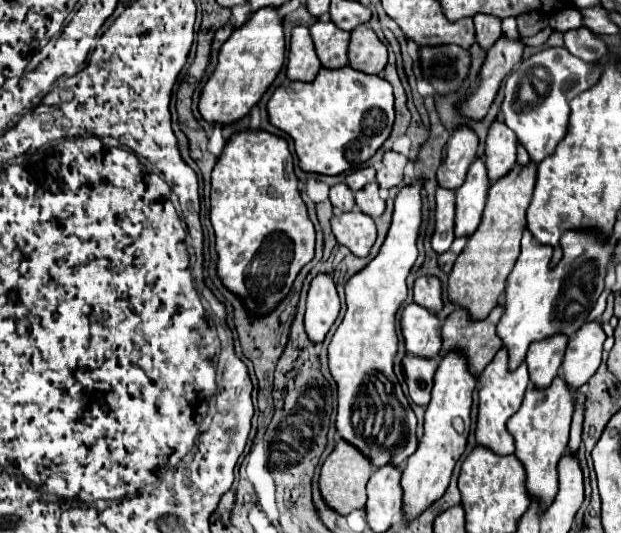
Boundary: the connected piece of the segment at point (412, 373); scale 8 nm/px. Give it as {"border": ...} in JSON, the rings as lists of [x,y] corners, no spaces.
{"border":[[[405,355],[403,361],[403,373],[409,389],[409,397],[417,405],[429,405],[431,399],[431,387],[433,387],[433,377],[437,371],[439,361],[437,359],[425,359],[425,357],[413,357]]]}

